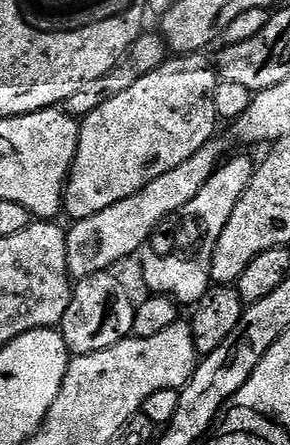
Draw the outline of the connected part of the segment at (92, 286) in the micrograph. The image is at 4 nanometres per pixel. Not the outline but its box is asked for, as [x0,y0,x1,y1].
[61,271,136,356]

